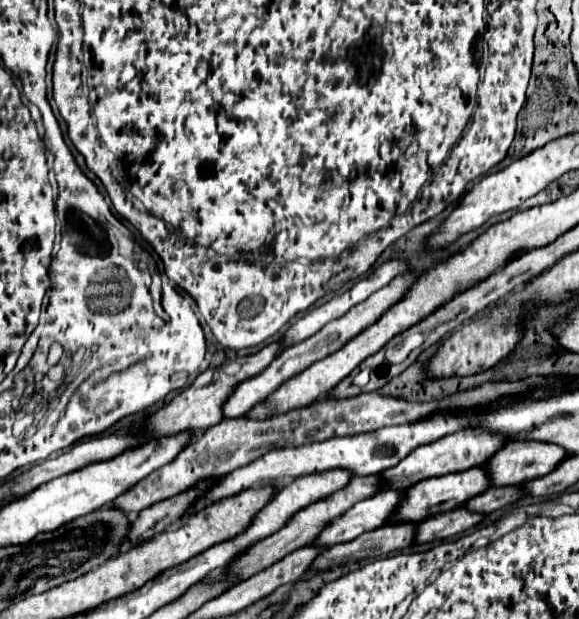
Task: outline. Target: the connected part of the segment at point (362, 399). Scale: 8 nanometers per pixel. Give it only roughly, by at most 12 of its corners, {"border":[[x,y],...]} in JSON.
{"border":[[483,383],[437,403],[375,393],[267,421],[223,419],[113,501],[139,511],[267,451],[401,425],[509,395]]}

